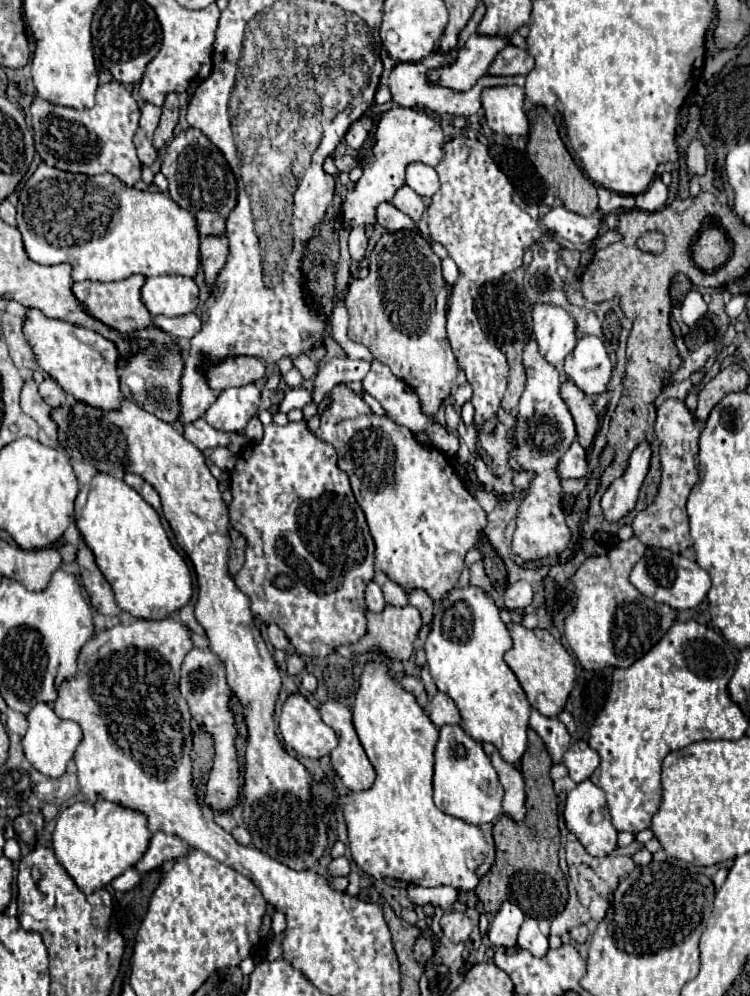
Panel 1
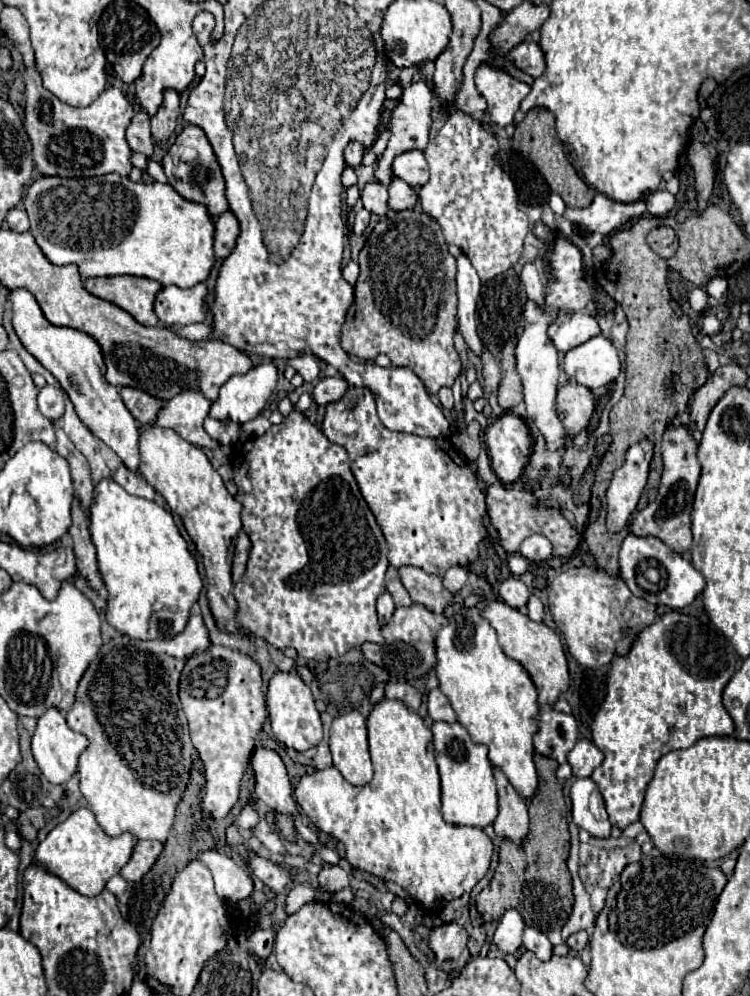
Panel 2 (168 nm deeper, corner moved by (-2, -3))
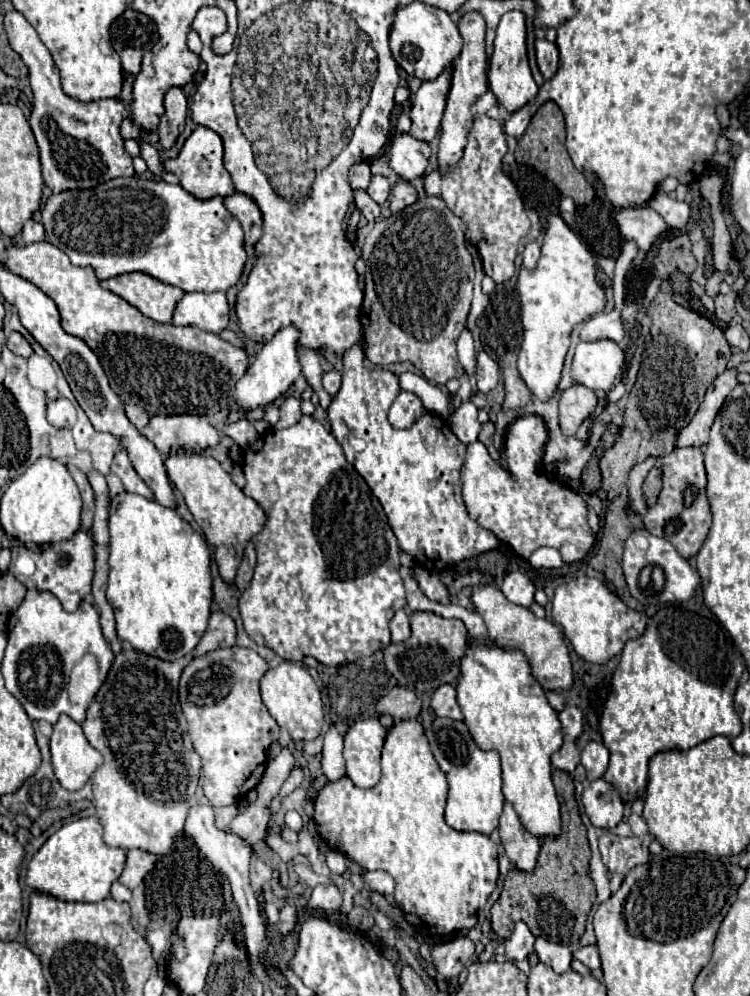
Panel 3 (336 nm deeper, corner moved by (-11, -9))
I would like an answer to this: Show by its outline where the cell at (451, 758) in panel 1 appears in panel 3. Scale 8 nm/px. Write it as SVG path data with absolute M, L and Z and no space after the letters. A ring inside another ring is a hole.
M434 718L432 724L426 728L426 738L430 742L430 750L446 774L448 780L448 800L444 810L444 820L454 830L462 832L480 832L490 834L498 826L498 818L502 814L504 796L502 796L502 768L500 756L490 750L480 750L466 724L452 718Z

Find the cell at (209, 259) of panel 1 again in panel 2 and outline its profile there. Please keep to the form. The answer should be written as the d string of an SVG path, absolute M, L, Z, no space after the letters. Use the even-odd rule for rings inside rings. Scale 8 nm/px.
M227 210L227 214L221 214L215 220L215 244L213 244L215 260L223 260L227 258L227 254L231 254L237 236L239 236L237 218L231 214L231 210Z

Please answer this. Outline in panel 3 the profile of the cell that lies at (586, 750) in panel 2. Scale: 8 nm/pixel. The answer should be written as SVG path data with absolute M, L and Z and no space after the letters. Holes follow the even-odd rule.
M588 742L582 750L582 764L586 768L588 780L602 778L608 768L608 750L600 742Z

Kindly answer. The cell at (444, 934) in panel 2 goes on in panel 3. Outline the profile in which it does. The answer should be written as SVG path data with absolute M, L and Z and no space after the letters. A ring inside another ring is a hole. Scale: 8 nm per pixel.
M460 934L432 948L432 964L444 978L454 978L464 970L472 954L474 954L474 942L466 934Z

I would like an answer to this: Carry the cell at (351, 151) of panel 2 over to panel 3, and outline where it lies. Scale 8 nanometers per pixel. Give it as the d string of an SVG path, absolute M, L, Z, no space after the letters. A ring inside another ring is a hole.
M360 162L360 164L354 164L350 168L350 174L348 174L348 182L350 182L350 188L352 190L366 190L368 184L370 184L370 164L368 162Z

